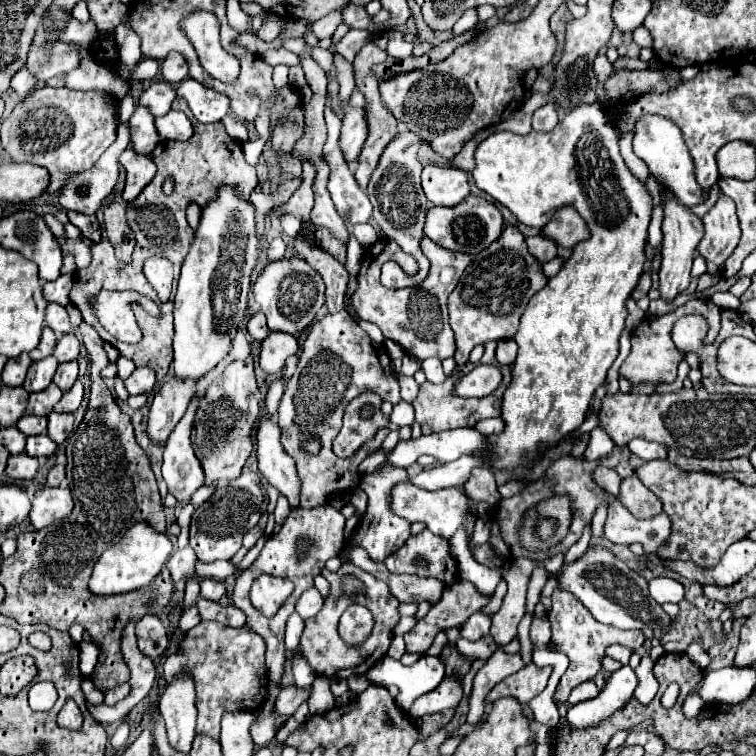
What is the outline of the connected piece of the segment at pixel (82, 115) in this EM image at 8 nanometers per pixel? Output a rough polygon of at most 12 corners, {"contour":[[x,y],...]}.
{"contour":[[41,88],[1,124],[15,162],[49,170],[45,194],[115,142],[117,102]]}

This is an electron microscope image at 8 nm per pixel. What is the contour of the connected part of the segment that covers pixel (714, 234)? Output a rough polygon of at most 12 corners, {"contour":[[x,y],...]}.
{"contour":[[719,194],[701,218],[697,246],[709,274],[723,262],[739,242],[735,202]]}

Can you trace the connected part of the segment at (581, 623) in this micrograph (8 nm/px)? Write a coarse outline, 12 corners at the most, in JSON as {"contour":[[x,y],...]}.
{"contour":[[551,594],[551,642],[569,656],[553,702],[601,670],[611,644],[641,648],[641,630],[591,618],[585,606]]}

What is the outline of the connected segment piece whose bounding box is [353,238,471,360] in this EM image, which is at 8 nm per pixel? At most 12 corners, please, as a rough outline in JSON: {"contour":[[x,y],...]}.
{"contour":[[429,238],[431,274],[411,290],[379,282],[397,242],[363,254],[353,304],[419,360],[455,352],[447,296],[471,258]]}

